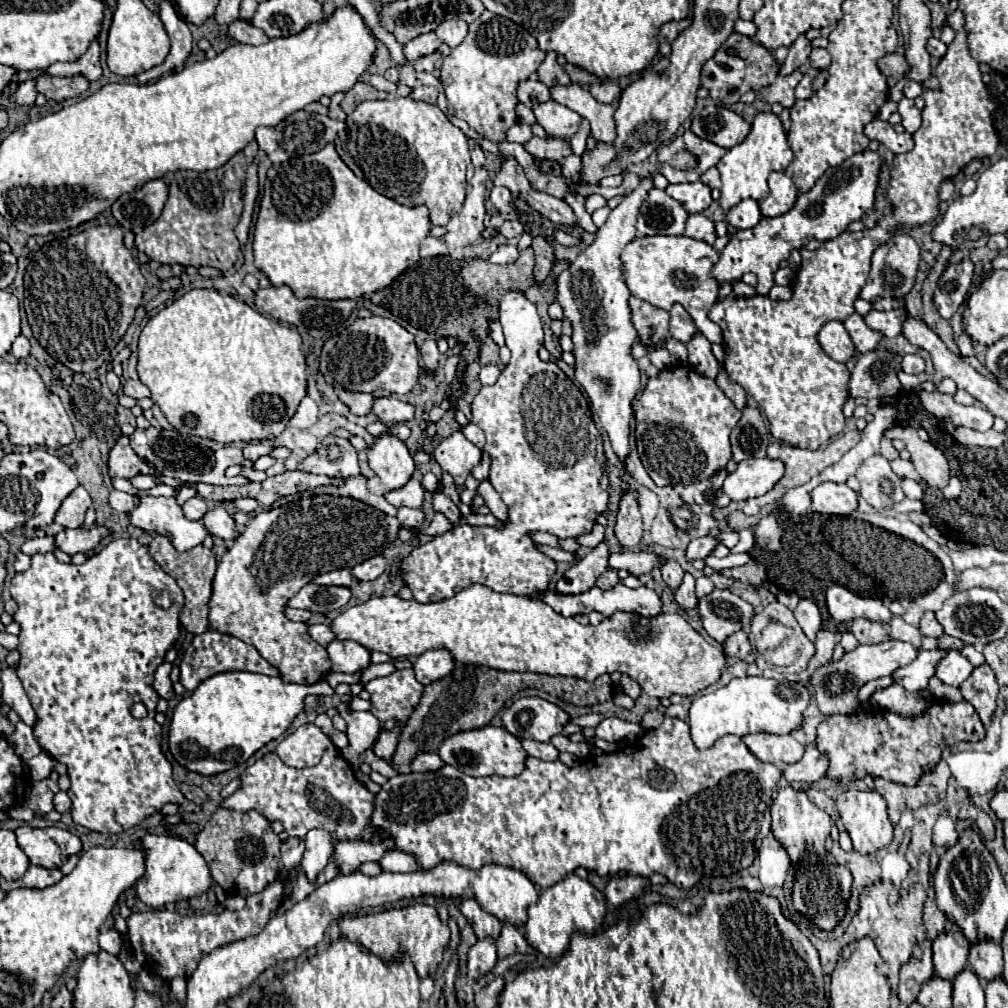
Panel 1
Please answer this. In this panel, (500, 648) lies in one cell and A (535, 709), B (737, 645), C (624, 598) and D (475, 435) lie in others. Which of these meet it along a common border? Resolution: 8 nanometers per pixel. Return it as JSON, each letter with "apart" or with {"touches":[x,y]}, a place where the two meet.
{"A":"apart","B":{"touches":[724,652]},"C":{"touches":[634,612]},"D":"apart"}

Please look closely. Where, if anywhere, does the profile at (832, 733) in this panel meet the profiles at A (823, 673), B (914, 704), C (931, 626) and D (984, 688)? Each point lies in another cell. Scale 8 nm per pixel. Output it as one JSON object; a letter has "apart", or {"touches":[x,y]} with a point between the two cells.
{"A":{"touches":[841,714]},"B":{"touches":[901,712]},"C":"apart","D":{"touches":[975,710]}}

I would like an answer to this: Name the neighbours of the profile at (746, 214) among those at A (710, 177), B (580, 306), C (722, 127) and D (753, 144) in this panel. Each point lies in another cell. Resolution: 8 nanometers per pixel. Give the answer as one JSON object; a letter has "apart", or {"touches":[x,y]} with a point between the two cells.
{"A":"apart","B":"apart","C":"apart","D":{"touches":[741,201]}}

